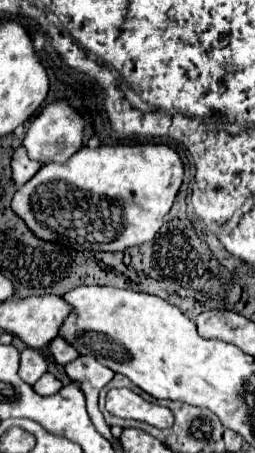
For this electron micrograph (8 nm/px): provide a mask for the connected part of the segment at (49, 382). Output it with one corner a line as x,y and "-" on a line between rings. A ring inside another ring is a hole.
46,373
46,375
42,375
32,387
34,387
34,391
40,393
40,395
54,395
54,393
62,387
62,383
60,383
52,373

